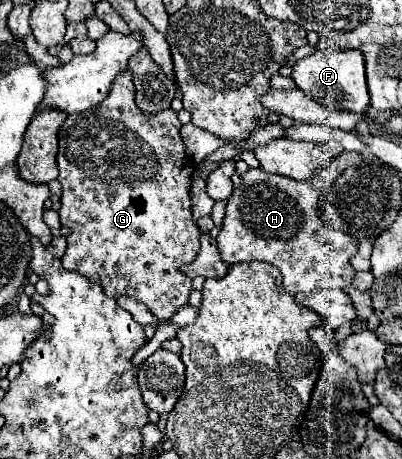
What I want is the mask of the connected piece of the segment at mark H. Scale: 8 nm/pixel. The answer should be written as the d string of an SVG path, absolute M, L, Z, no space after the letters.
M344 151L336 159L330 161L328 167L324 167L316 177L310 181L294 181L294 179L284 179L282 175L268 175L264 169L248 169L242 175L242 185L234 189L232 197L226 203L226 217L220 229L220 235L216 239L220 257L224 263L234 265L242 261L266 261L272 263L280 269L284 277L284 287L288 293L310 293L314 289L324 289L324 287L340 287L346 289L352 285L354 269L350 265L350 257L356 255L358 243L348 237L346 233L334 231L324 223L318 215L318 199L320 193L326 185L330 185L346 167L350 165L360 165L362 157L358 153Z

